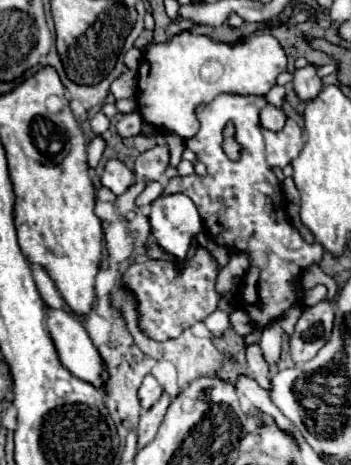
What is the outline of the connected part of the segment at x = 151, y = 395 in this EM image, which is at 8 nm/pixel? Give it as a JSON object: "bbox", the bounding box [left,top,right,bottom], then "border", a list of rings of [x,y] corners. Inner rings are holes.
{"bbox":[138,374,162,408],"border":[[[148,374],[138,390],[138,398],[140,398],[142,408],[150,408],[160,396],[162,396],[162,386],[156,382],[156,378],[152,374]]]}

